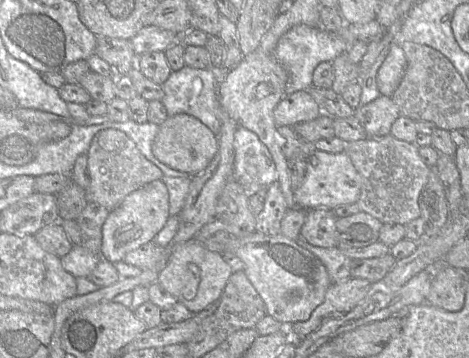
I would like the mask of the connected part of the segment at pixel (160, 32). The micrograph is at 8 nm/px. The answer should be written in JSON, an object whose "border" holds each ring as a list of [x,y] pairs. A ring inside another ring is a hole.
{"border":[[[146,25],[130,39],[137,57],[144,53],[164,52],[180,41],[180,37],[155,25]]]}

